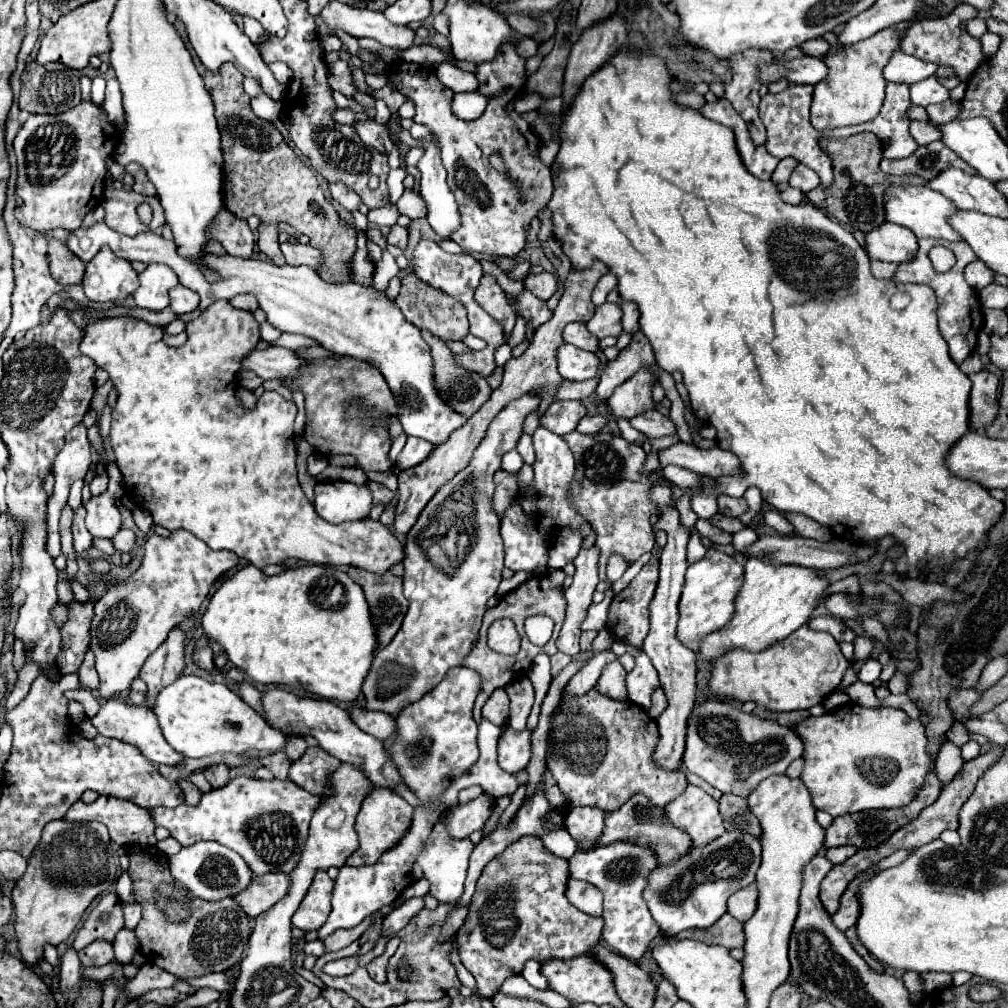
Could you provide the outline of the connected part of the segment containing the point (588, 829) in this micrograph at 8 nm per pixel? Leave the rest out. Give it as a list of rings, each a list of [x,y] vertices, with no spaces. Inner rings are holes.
[[[585,806],[585,808],[573,808],[565,816],[565,828],[567,832],[579,842],[579,844],[595,844],[597,836],[601,834],[605,820],[605,810]]]

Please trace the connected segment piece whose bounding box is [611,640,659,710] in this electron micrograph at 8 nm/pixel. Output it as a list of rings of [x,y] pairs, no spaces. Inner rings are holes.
[[[615,640],[611,650],[617,654],[617,656],[623,656],[625,652],[631,654],[635,658],[635,668],[627,674],[627,688],[629,688],[629,700],[635,702],[637,706],[641,708],[651,708],[651,692],[653,688],[659,684],[657,682],[657,670],[653,668],[649,656],[641,650],[641,648],[635,648],[627,642],[621,642],[621,640]]]

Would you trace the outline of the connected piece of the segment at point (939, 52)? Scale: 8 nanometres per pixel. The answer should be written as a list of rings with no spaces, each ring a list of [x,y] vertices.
[[[959,4],[951,14],[947,16],[939,16],[939,18],[921,18],[921,20],[915,20],[903,34],[901,38],[901,50],[905,54],[911,54],[911,56],[917,56],[921,60],[929,60],[929,62],[935,62],[935,64],[941,64],[941,66],[953,66],[955,72],[957,72],[957,78],[961,82],[969,80],[969,76],[977,70],[977,66],[981,64],[983,60],[983,54],[981,54],[981,44],[977,38],[973,38],[971,34],[963,34],[959,30],[959,24],[961,22],[967,22],[971,18],[977,16],[977,10],[975,8],[969,8],[969,4]]]

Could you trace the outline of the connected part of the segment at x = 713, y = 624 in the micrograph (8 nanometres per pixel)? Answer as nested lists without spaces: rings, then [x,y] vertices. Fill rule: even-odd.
[[[707,548],[703,560],[691,564],[687,568],[685,586],[681,594],[681,620],[679,620],[679,640],[689,650],[697,652],[703,638],[717,628],[723,628],[735,614],[735,598],[743,584],[743,564],[739,564],[733,556],[727,556],[715,548]]]

